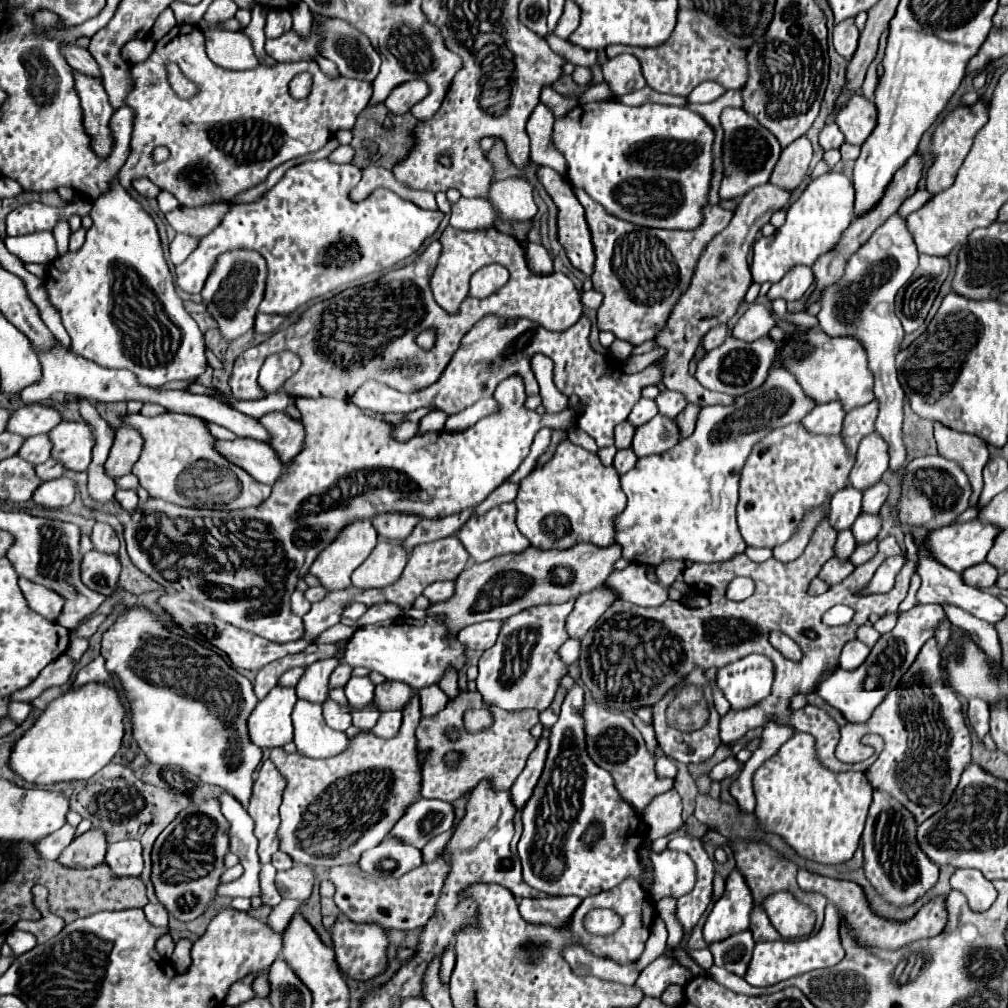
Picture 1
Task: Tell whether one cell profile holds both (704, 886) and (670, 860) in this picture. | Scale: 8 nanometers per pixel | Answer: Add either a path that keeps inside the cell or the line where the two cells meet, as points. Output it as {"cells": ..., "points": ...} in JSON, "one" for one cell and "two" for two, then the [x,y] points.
{"cells":"two","points":[[668,848],[687,853],[696,865],[694,889],[676,900]]}

